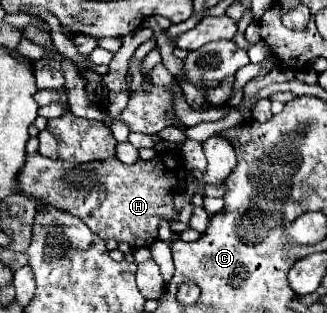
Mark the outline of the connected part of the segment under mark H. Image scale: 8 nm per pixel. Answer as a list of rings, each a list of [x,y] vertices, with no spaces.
[[[164,150],[158,152],[156,158],[148,162],[138,160],[136,164],[122,164],[118,158],[72,164],[34,154],[26,156],[26,164],[18,180],[24,194],[82,218],[102,240],[116,240],[126,242],[132,248],[142,248],[156,242],[156,230],[162,220],[178,220],[174,196],[186,184],[186,168],[178,150]]]

